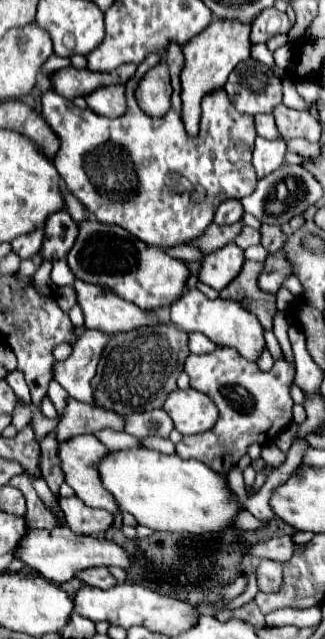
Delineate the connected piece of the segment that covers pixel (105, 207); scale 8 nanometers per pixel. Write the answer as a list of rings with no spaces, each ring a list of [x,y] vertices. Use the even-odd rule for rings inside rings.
[[[168,42],[166,62],[170,68],[174,92],[172,108],[164,118],[146,116],[138,108],[134,94],[126,94],[128,108],[120,118],[104,118],[94,114],[90,108],[80,110],[70,100],[52,90],[42,96],[42,116],[60,138],[60,150],[54,158],[54,166],[68,192],[74,194],[96,220],[122,226],[142,242],[162,250],[196,240],[212,224],[214,210],[222,200],[244,198],[252,194],[258,180],[252,166],[252,142],[256,140],[256,126],[252,126],[252,116],[240,114],[220,88],[202,98],[200,132],[198,136],[188,136],[180,114],[180,72],[184,68],[184,56],[178,42]]]

